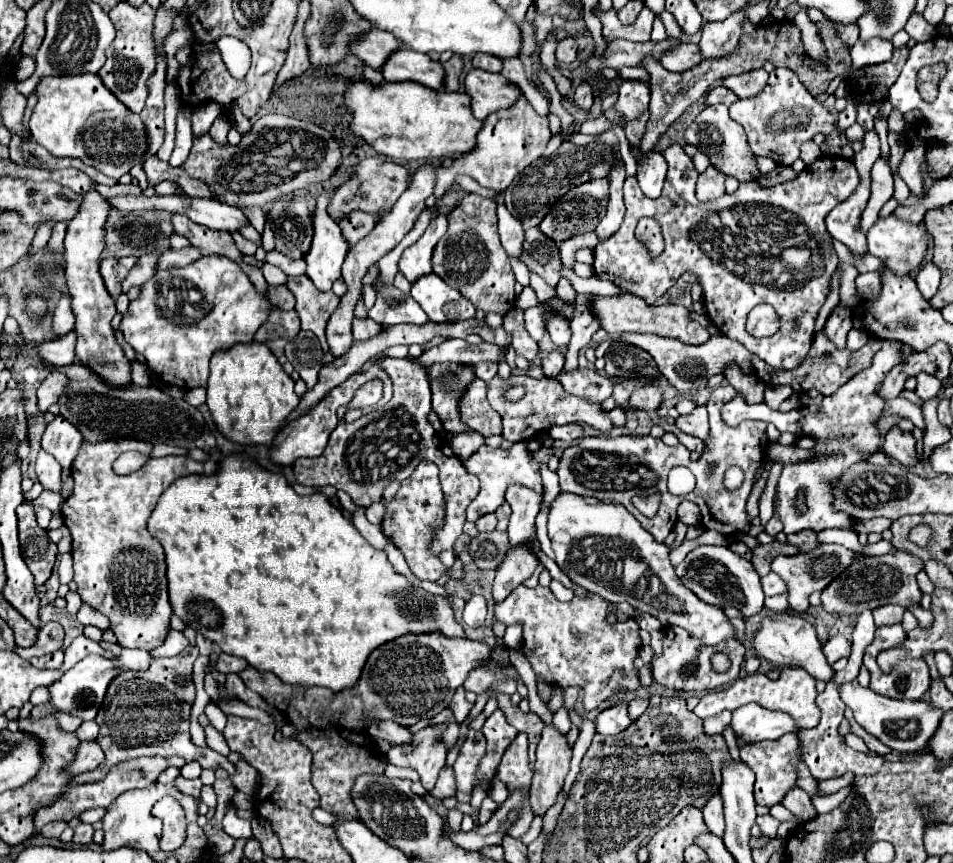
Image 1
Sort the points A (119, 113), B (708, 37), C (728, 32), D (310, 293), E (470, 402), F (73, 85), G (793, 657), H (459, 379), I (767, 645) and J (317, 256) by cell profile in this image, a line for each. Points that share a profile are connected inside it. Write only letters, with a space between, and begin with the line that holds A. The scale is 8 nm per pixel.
A F
B C
D
E
G I
H
J

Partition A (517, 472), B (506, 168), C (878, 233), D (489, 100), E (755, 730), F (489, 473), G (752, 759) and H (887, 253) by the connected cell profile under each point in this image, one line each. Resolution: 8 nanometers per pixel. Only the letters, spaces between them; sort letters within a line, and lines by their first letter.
A F
B
C H
D
E
G

